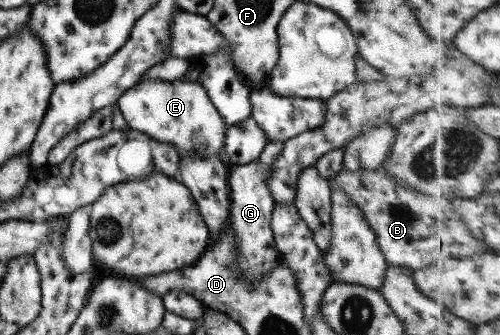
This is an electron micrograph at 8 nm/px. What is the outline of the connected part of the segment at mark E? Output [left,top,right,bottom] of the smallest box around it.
[117,78,227,155]

